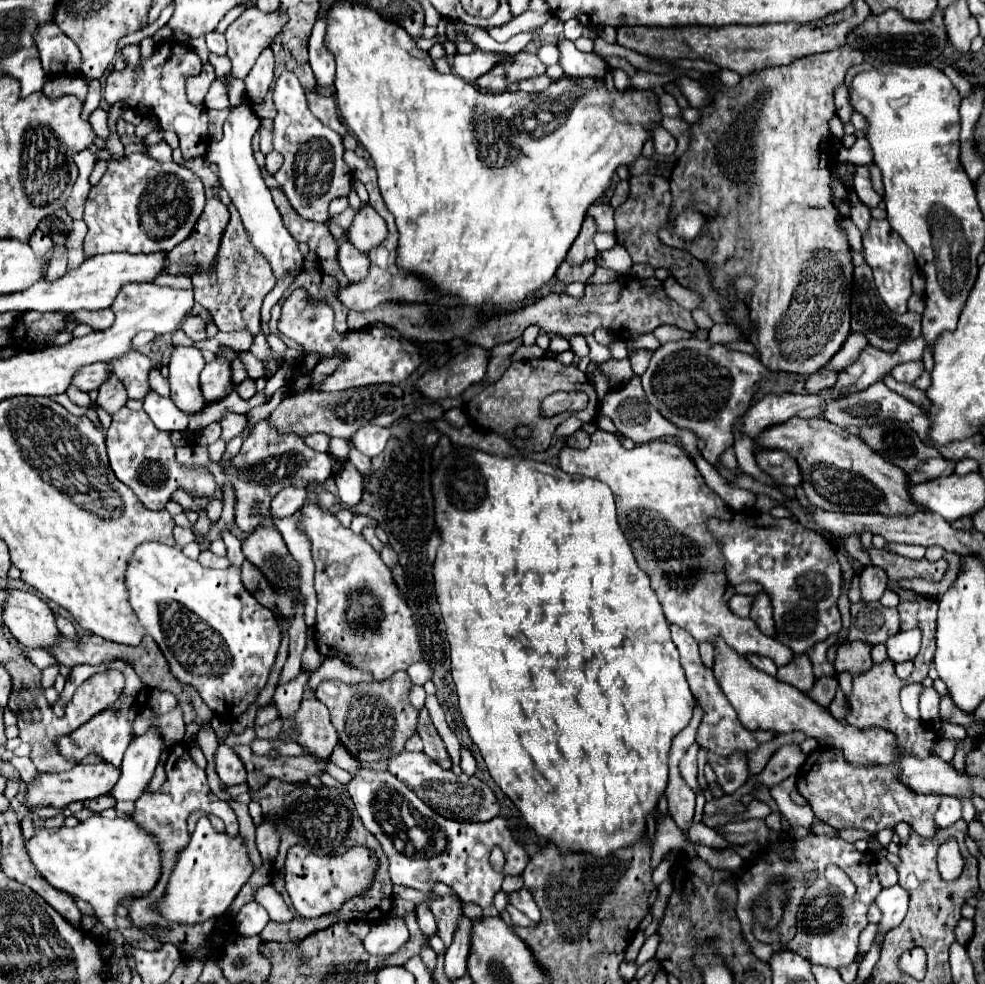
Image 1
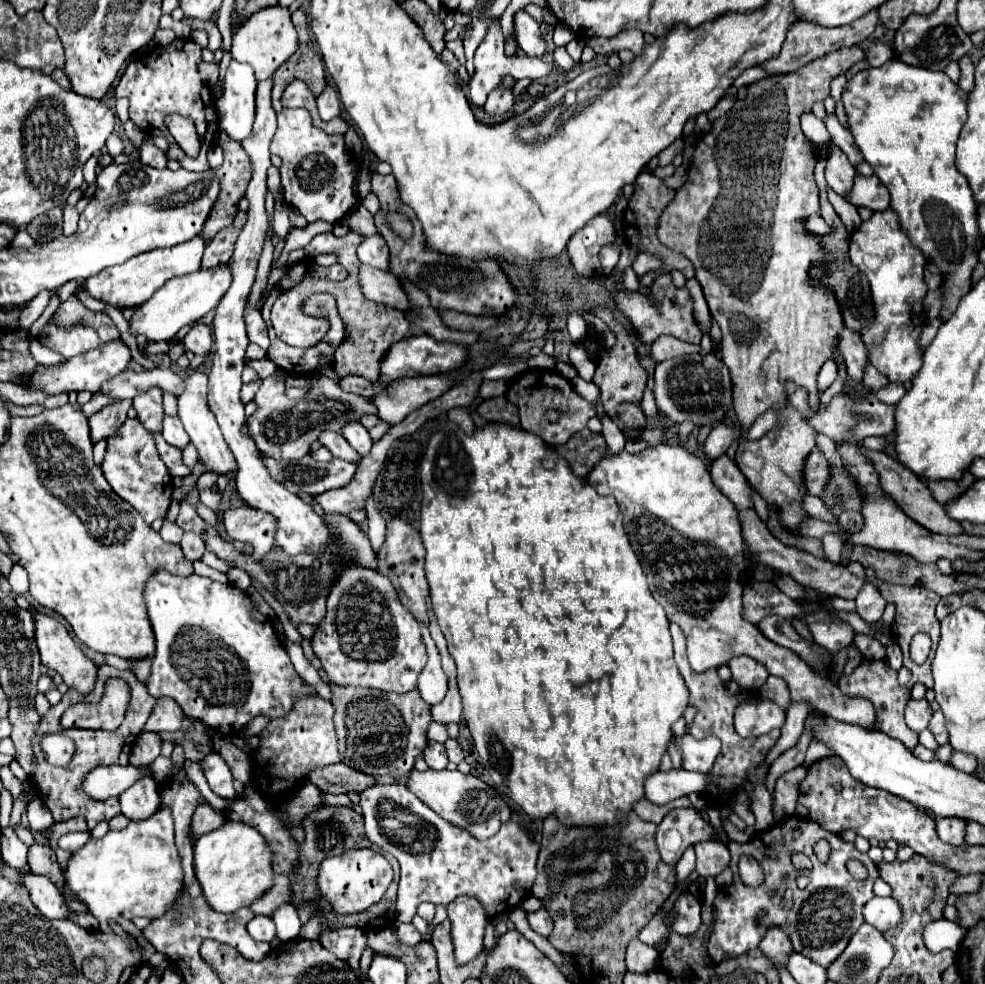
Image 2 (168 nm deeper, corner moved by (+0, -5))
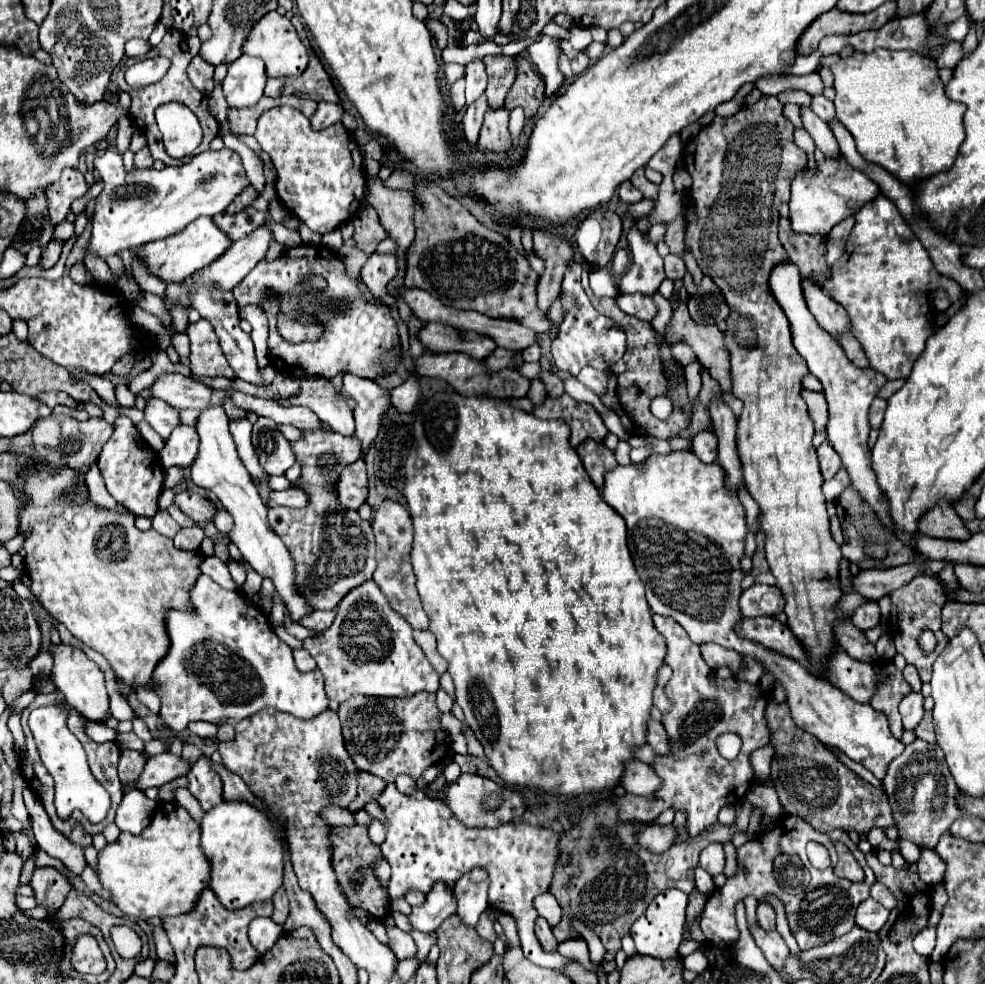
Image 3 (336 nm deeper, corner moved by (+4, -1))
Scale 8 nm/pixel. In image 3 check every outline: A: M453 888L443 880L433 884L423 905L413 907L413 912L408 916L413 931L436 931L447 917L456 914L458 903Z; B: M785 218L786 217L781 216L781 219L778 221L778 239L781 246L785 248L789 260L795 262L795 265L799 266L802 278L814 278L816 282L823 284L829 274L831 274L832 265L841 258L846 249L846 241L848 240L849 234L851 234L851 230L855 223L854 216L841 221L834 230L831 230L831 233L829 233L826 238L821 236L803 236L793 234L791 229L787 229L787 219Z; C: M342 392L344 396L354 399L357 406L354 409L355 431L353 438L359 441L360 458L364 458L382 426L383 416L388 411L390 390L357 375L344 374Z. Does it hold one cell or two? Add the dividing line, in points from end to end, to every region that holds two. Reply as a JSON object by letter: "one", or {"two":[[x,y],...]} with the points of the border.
{"A":"one","B":{"two":[[826,238],[824,260],[830,268]]},"C":"one"}

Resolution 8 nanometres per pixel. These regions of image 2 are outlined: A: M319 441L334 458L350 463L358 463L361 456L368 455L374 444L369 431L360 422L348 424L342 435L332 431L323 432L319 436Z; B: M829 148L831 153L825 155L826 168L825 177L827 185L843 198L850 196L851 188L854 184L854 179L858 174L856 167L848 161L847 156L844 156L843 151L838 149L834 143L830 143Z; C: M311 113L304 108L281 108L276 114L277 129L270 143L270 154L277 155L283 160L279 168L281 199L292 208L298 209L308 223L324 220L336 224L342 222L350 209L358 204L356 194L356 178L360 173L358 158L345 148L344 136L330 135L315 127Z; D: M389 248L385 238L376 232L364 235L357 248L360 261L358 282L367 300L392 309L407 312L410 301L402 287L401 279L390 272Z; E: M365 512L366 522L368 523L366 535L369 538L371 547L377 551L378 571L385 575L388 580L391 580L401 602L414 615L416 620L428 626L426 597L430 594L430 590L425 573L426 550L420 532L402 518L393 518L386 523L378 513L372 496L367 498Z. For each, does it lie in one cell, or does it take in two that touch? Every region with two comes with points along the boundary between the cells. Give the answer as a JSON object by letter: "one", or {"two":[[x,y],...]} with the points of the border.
{"A":{"two":[[341,436],[352,446],[362,455]]},"B":"one","C":"one","D":{"two":[[360,264],[368,264],[388,270]]},"E":{"two":[[387,523],[385,525],[385,538],[377,551]]}}

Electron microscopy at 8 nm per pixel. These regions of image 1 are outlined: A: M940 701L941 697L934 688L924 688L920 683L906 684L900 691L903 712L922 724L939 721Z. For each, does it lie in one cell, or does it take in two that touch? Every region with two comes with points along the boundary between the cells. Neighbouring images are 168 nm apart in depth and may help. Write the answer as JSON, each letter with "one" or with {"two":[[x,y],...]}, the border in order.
{"A":{"two":[[923,687],[918,695],[917,707],[920,718],[924,723]]}}

